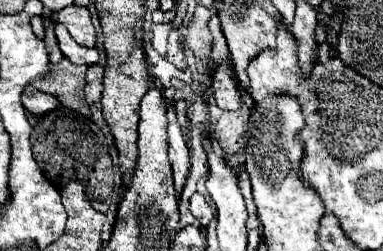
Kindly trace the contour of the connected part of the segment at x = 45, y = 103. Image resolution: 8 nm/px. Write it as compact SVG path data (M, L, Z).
M30 86L30 88L26 88L26 92L22 94L22 106L24 106L30 114L34 114L34 116L42 116L42 114L54 110L54 108L58 106L58 100L56 100L56 96L52 96L52 94L40 92L40 90L36 90L36 88Z

